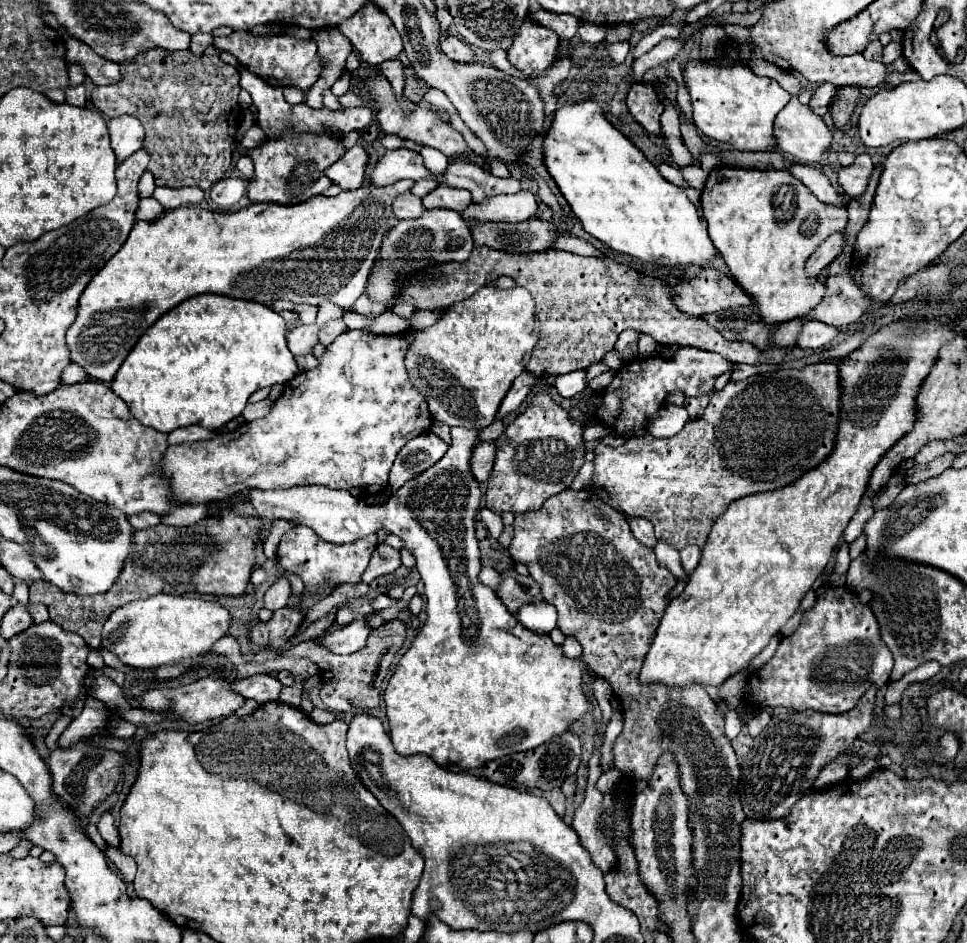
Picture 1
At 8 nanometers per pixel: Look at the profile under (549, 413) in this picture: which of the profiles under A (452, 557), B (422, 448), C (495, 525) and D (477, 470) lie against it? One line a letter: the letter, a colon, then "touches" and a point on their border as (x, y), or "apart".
A: touches (483, 496)
B: apart
C: touches (491, 510)
D: touches (493, 463)

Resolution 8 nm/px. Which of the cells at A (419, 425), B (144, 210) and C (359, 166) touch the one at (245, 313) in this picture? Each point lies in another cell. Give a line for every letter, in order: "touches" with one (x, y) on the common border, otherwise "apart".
A: touches (292, 378)
B: apart
C: apart

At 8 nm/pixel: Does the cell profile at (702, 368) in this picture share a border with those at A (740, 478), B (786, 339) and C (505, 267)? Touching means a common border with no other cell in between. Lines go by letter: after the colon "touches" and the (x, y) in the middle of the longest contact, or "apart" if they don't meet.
A: touches (636, 435)
B: apart
C: touches (707, 350)

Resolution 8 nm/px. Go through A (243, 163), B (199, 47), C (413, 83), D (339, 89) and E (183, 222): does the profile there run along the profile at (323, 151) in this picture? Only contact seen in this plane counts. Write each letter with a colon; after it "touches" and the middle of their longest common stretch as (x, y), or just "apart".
A: touches (252, 165)
B: apart
C: apart
D: apart
E: touches (286, 204)

